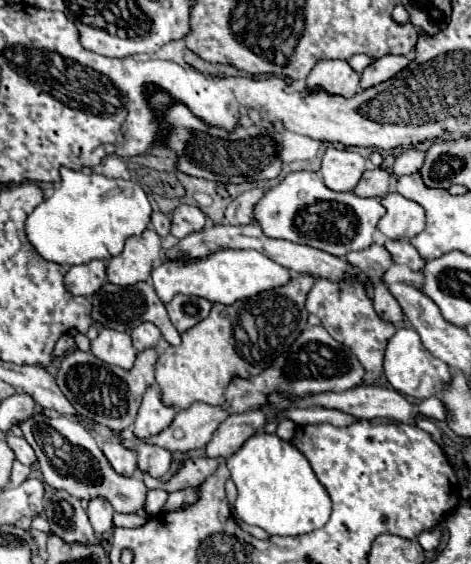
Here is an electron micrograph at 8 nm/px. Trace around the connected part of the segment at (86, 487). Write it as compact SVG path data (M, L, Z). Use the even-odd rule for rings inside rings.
M35 414L21 424L21 430L25 440L35 450L41 474L51 488L65 490L79 500L93 500L95 496L101 496L111 502L115 512L121 514L135 514L143 508L149 488L145 486L141 476L125 478L117 474L103 456L95 436L91 436L85 426L77 424L77 420L67 416L47 418L43 414Z

